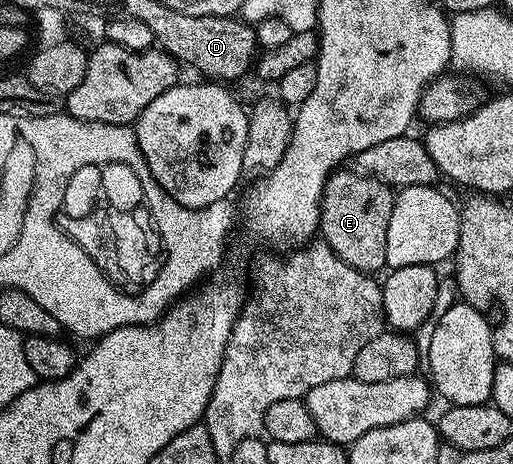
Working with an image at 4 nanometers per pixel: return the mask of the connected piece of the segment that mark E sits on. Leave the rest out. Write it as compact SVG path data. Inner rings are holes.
M356 169L344 170L334 171L325 182L325 192L321 195L320 238L356 271L384 272L387 267L387 225L391 225L394 188Z

